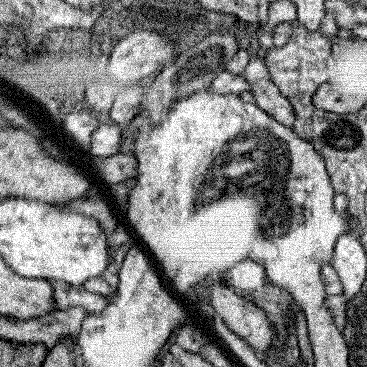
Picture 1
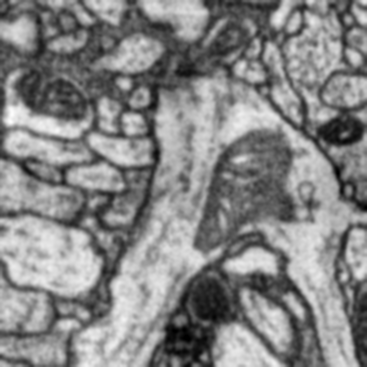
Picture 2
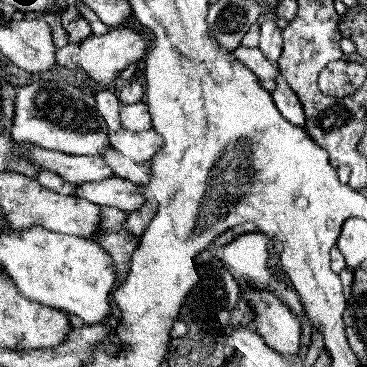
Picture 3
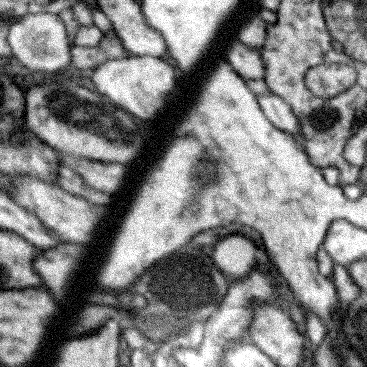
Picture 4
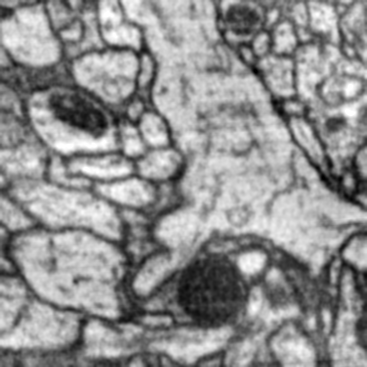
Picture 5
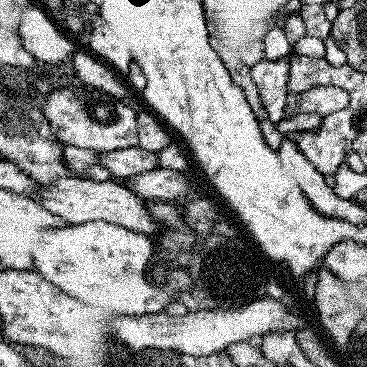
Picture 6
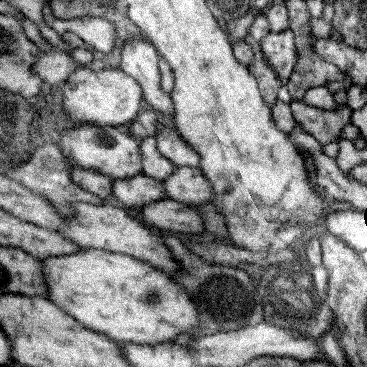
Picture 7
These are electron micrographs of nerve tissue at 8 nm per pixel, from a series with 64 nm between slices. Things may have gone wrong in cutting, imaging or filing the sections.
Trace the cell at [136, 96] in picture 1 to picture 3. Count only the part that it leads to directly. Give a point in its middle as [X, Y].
[133, 93]

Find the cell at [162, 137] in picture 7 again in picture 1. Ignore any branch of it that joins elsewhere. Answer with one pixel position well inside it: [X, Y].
[107, 139]

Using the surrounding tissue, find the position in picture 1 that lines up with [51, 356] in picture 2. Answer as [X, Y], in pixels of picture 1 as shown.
[64, 344]

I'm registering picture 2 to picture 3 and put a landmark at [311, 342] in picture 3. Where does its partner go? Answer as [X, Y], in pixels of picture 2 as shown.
[317, 352]

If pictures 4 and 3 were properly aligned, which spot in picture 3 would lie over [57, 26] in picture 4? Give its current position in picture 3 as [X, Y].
[47, 28]

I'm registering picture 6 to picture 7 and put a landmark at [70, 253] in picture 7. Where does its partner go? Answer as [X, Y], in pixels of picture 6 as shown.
[70, 231]

